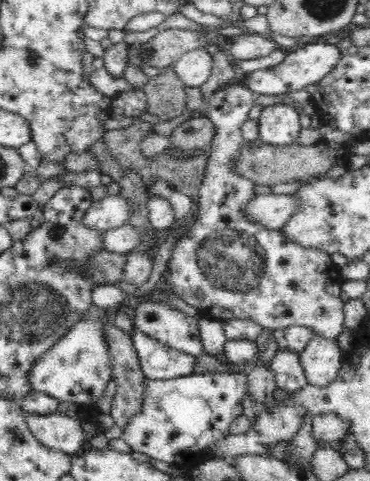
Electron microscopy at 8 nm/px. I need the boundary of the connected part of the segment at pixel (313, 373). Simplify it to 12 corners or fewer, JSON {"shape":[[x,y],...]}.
{"shape":[[315,336],[299,354],[311,385],[344,366],[337,340]]}

